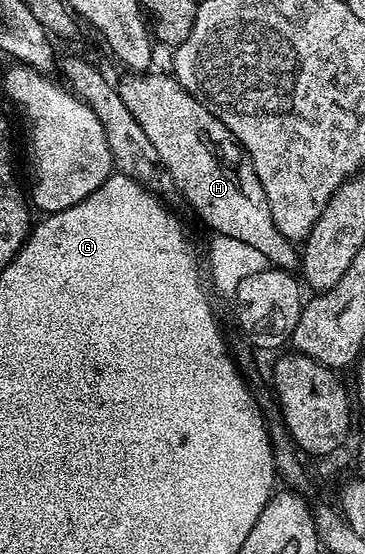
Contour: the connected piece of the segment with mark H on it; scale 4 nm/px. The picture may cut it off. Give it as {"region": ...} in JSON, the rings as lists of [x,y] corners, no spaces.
{"region":[[[135,71],[123,82],[118,82],[119,98],[133,111],[133,119],[141,123],[141,131],[145,131],[149,143],[161,155],[161,163],[169,171],[171,184],[185,200],[191,204],[191,209],[208,225],[212,234],[229,239],[238,239],[265,255],[268,264],[274,268],[293,271],[298,268],[301,255],[294,242],[281,235],[273,223],[273,215],[269,211],[269,199],[265,199],[265,191],[261,187],[261,179],[257,179],[257,171],[249,159],[249,155],[221,123],[206,107],[197,100],[180,81],[175,80],[170,72],[155,73],[156,71]]]}

